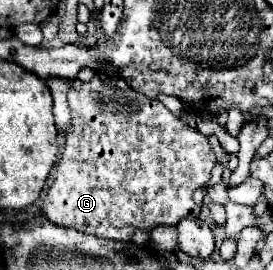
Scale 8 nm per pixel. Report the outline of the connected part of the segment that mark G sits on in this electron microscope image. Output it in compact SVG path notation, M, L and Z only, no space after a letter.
M106 74L96 76L90 82L82 82L82 80L72 80L70 82L70 92L68 92L68 108L70 108L70 132L66 134L66 144L62 150L62 156L56 164L56 174L54 174L54 182L48 188L44 202L42 202L42 212L46 214L46 218L58 226L66 226L66 228L76 228L78 232L84 234L94 234L94 236L102 236L102 238L110 238L110 240L118 240L118 242L130 242L136 230L146 230L150 232L156 226L162 224L178 224L182 218L198 218L200 214L200 206L192 200L194 190L198 190L200 186L208 184L210 180L210 172L216 166L216 154L208 142L206 136L202 136L198 130L190 128L184 120L176 118L164 104L150 100L146 96L142 96L140 92L132 90L124 80L112 80Z

